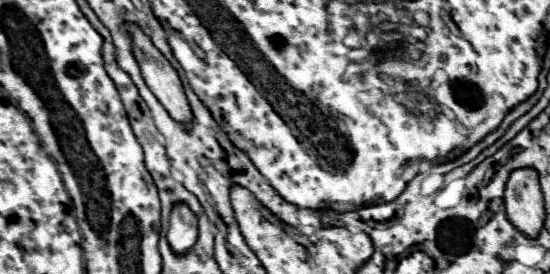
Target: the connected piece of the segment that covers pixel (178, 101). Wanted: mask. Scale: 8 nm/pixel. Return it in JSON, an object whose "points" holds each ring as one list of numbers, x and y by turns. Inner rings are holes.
{"points":[[127,23,127,29,133,35,133,55,141,67,147,87,153,91,153,95,161,101,161,105,169,111,169,115,177,123,191,127,193,125,191,105,185,97,185,91,183,91,177,71,153,47,151,39,137,25]]}

